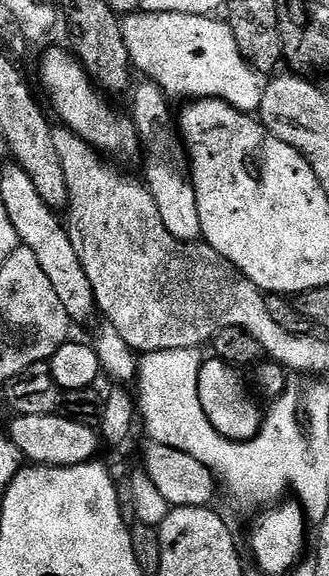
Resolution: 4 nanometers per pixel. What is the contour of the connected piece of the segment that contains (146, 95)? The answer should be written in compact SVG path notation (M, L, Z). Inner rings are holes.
M153 80L143 81L143 86L134 94L133 121L136 123L141 137L148 146L146 156L145 185L150 187L150 195L156 200L160 208L160 218L164 220L164 228L176 236L181 242L197 242L202 238L200 224L200 208L196 200L194 184L190 181L187 171L177 166L177 162L184 158L184 146L177 137L173 138L166 129L170 126L170 102L165 90ZM170 101L170 102L169 102ZM178 142L179 143L178 143Z

